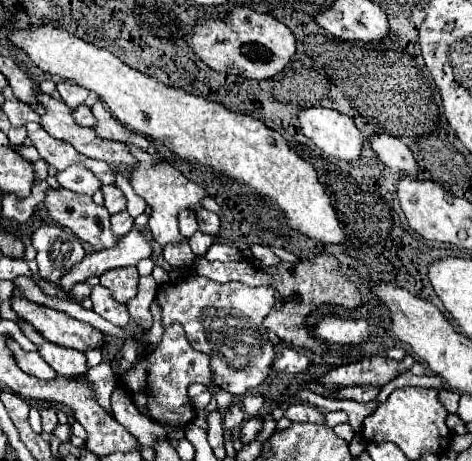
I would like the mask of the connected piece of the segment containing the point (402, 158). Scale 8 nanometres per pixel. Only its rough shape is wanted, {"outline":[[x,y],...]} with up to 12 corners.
{"outline":[[371,136],[379,160],[405,176],[419,174],[417,158],[399,138]]}

